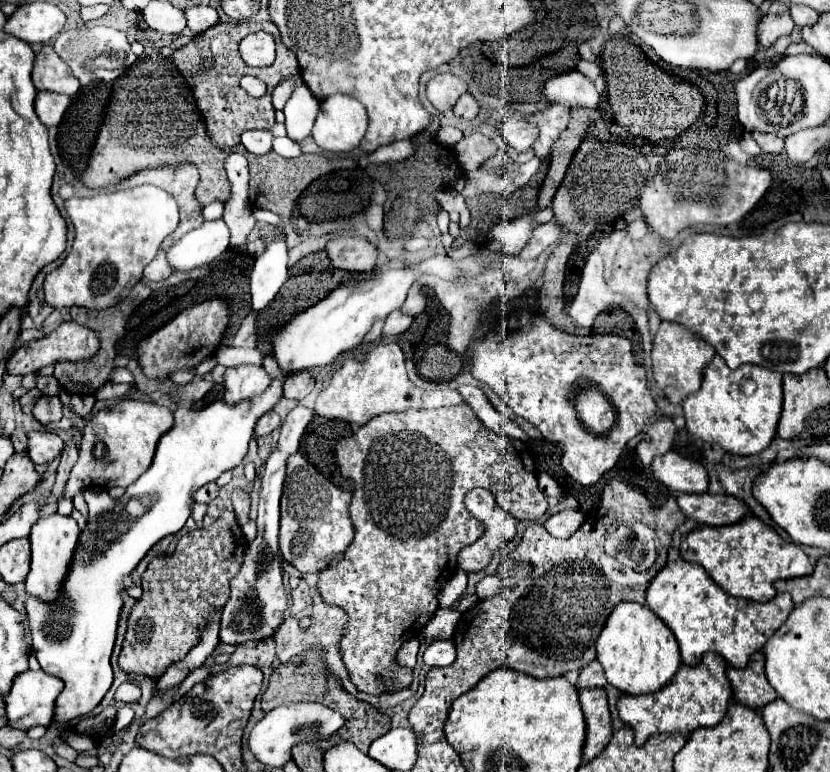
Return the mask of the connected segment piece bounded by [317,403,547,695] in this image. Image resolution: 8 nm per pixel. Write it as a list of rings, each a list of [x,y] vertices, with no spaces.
[[[465,403],[373,417],[355,435],[341,439],[335,455],[341,475],[355,483],[349,505],[355,539],[341,561],[321,571],[317,589],[325,603],[341,605],[349,615],[349,625],[341,639],[341,655],[357,689],[371,695],[397,693],[409,687],[413,679],[413,671],[397,663],[397,651],[403,643],[417,637],[439,609],[437,595],[457,573],[459,551],[483,535],[481,523],[463,505],[465,493],[475,487],[489,489],[503,511],[517,521],[539,521],[547,511],[547,499],[537,487],[535,465],[527,445],[485,429]]]

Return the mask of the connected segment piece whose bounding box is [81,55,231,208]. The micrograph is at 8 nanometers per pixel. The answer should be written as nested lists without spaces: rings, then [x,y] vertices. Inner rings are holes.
[[[145,55],[139,57],[123,77],[113,81],[103,125],[81,181],[91,189],[103,189],[143,169],[193,163],[200,172],[196,197],[204,208],[213,201],[229,201],[231,187],[223,167],[225,157],[227,151],[213,145],[197,101],[193,101],[193,93],[173,61],[163,55]]]

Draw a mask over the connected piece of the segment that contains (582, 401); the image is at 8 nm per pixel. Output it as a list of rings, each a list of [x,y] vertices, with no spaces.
[[[585,387],[575,397],[575,409],[583,425],[587,425],[593,433],[605,433],[615,423],[615,409],[601,391],[593,387]]]

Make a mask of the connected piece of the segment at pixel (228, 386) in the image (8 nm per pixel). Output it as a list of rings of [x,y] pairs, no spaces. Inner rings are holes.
[[[239,365],[231,367],[225,371],[225,403],[227,405],[237,405],[241,401],[249,401],[271,385],[271,377],[263,367],[253,367],[253,365]]]

